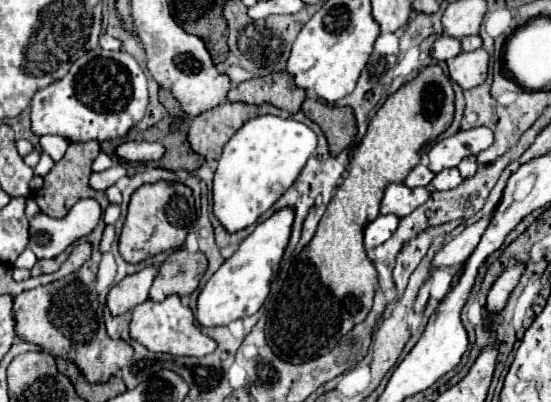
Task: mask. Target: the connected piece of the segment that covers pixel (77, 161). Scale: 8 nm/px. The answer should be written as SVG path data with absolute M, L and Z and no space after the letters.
M87 141L87 143L71 143L69 149L65 151L65 157L55 163L55 167L49 171L49 175L43 179L43 187L33 191L31 197L37 201L41 213L51 215L51 217L63 217L67 211L85 197L99 197L101 205L107 207L107 195L105 191L95 191L89 187L89 175L91 175L91 163L99 155L99 143L97 141Z

